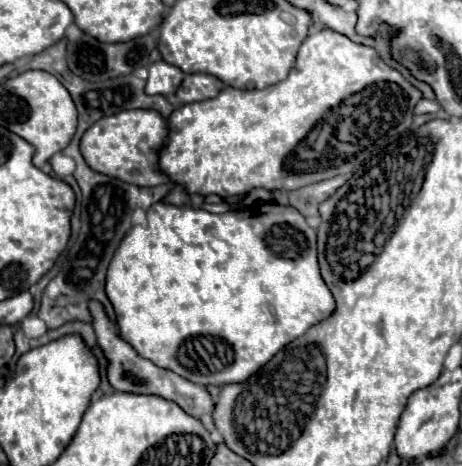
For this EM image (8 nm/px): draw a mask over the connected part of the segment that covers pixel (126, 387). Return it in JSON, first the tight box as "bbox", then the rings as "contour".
{"bbox":[94,307,216,421],"contour":[[[94,307],[94,329],[96,329],[96,339],[98,345],[102,349],[102,355],[106,359],[106,377],[108,383],[112,385],[114,391],[120,393],[134,393],[134,395],[156,395],[160,399],[168,399],[170,403],[176,403],[186,415],[192,415],[200,421],[204,421],[206,415],[212,415],[212,407],[216,407],[216,397],[204,387],[204,385],[196,385],[188,379],[178,377],[176,373],[156,367],[152,361],[142,359],[136,355],[136,351],[120,339],[120,335],[116,331],[110,329],[110,321],[104,315],[102,307]]]}

